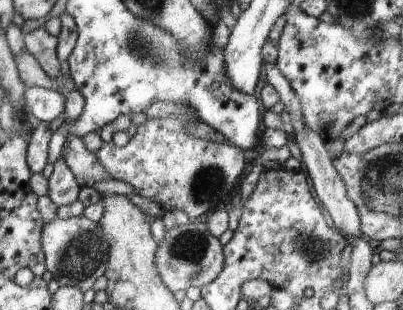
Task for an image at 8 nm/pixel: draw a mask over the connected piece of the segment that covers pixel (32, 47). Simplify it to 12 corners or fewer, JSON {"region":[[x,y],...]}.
{"region":[[46,29],[24,35],[29,51],[50,76],[60,74],[57,35]]}

